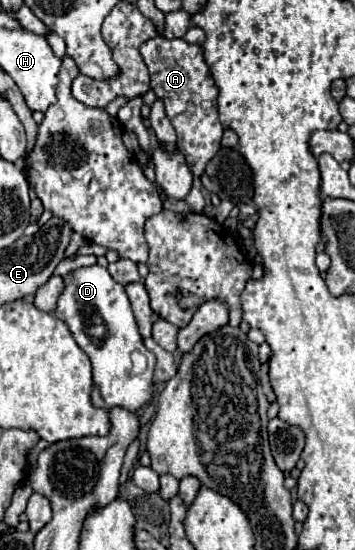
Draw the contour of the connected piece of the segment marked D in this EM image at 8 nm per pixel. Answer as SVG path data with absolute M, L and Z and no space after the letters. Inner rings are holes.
M91 265L83 267L69 277L65 277L67 287L63 295L59 297L57 309L53 315L61 319L69 331L73 333L77 345L87 353L91 359L93 367L93 393L91 393L91 403L99 409L113 409L113 407L125 407L127 411L139 411L145 403L151 401L153 393L153 367L155 367L155 357L151 351L145 349L143 339L137 331L137 323L125 293L125 287L115 283L105 267ZM89 315L99 315L105 323L105 335L103 337L93 337L89 335L89 325L87 317ZM141 351L147 357L147 369L141 375L131 375L131 353Z

